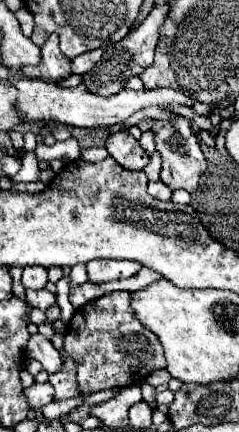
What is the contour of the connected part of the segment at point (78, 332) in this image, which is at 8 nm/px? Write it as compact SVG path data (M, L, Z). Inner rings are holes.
M113 291L79 307L67 325L63 351L77 365L77 385L81 393L139 385L151 371L165 367L159 337L135 319L129 291Z

